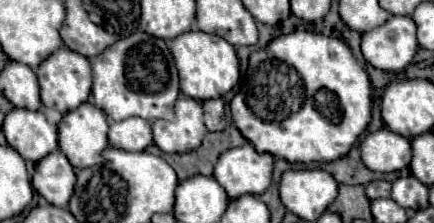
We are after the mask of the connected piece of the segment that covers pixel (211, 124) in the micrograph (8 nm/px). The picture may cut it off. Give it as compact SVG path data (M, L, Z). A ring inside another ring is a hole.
M204 100L202 102L204 108L204 122L208 130L224 130L226 128L226 106L224 100Z

